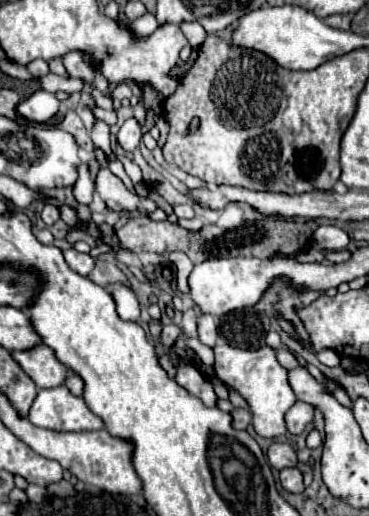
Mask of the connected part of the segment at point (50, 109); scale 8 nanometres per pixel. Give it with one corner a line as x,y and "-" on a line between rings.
40,90
40,92
34,92
28,99
20,102
16,112
26,120
42,124
42,122
48,122
58,112
58,106
60,106
60,100
55,94

